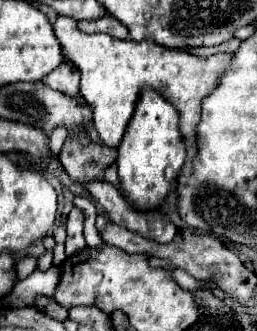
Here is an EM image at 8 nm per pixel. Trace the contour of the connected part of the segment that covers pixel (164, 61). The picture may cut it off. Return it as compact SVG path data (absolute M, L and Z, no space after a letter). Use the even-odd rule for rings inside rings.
M67 16L57 18L55 36L59 38L65 56L81 72L81 94L93 110L93 128L97 130L101 142L107 148L117 148L121 144L121 138L123 138L125 128L129 124L129 118L133 116L135 106L139 102L141 90L151 88L151 90L159 92L171 106L177 108L183 144L187 146L187 150L197 152L197 126L199 126L199 120L201 120L201 102L203 102L205 96L209 96L215 90L223 72L227 72L227 68L231 66L233 52L215 52L211 56L197 56L197 54L191 54L191 52L185 52L185 50L163 48L163 46L159 46L151 40L135 42L135 40L117 40L117 38L107 36L107 34L83 34L83 32L77 30L77 22L67 18Z

